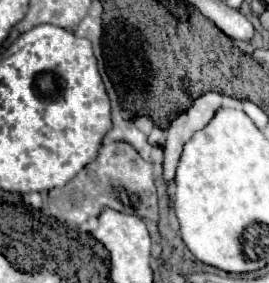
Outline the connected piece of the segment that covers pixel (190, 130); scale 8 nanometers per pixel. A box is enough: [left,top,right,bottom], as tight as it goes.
[164,92,240,186]

